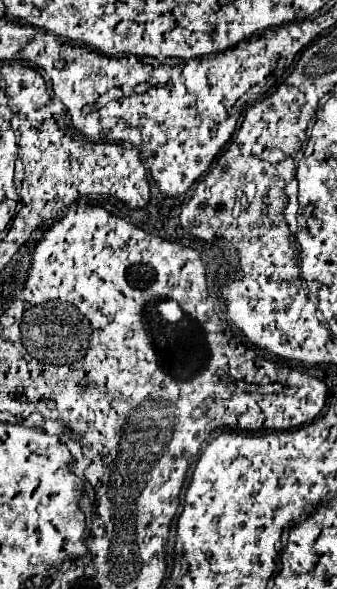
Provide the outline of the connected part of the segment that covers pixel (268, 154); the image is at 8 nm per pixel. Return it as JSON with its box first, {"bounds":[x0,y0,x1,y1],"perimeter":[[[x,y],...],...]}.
{"bounds":[258,147,288,165],"perimeter":[[[268,147],[268,149],[264,149],[262,151],[262,155],[258,155],[262,161],[266,161],[266,163],[270,163],[270,165],[278,165],[278,163],[282,163],[288,155],[284,155],[280,149],[276,149],[276,147]]]}

